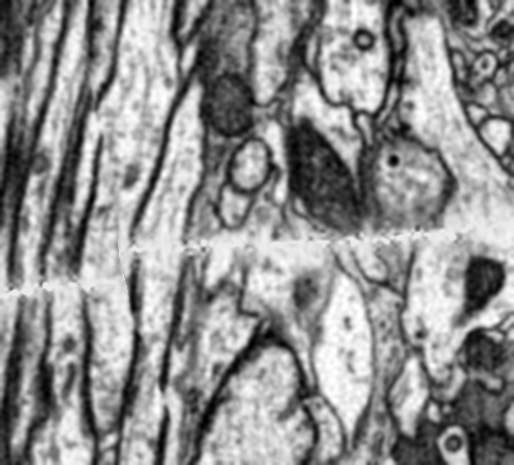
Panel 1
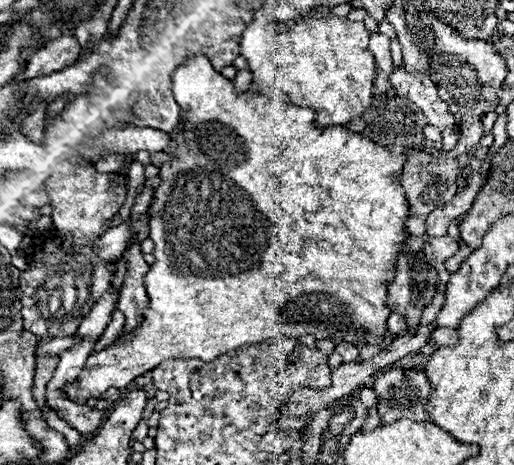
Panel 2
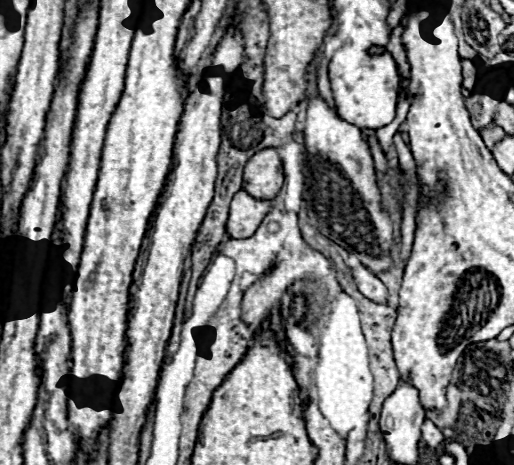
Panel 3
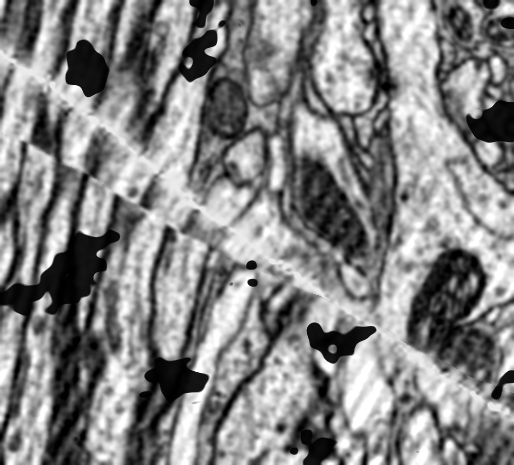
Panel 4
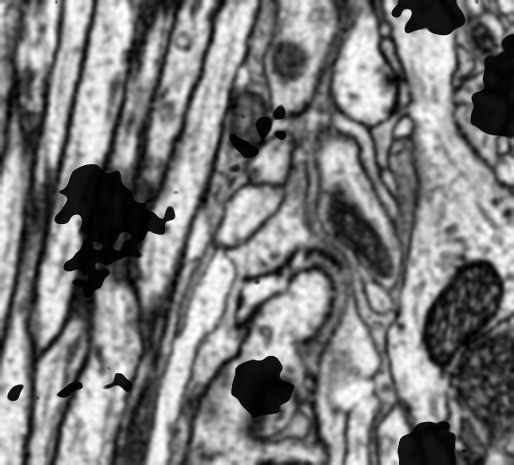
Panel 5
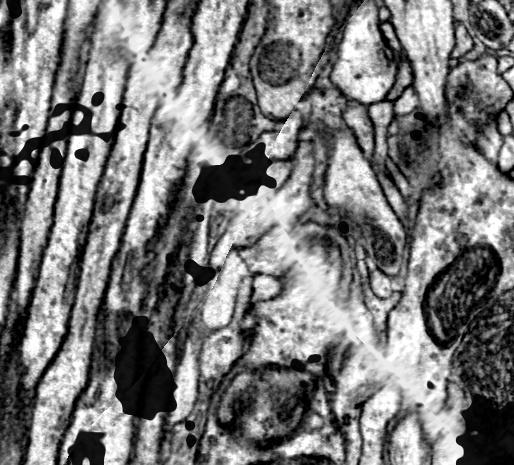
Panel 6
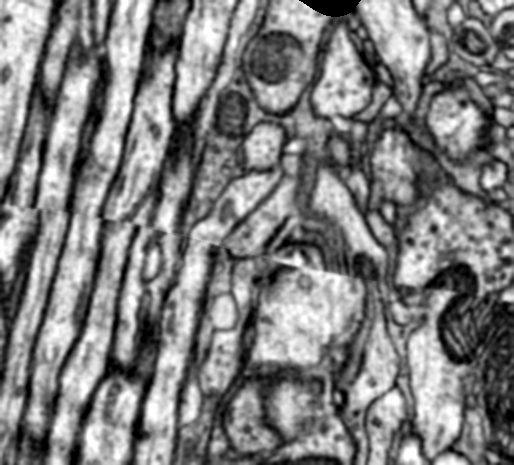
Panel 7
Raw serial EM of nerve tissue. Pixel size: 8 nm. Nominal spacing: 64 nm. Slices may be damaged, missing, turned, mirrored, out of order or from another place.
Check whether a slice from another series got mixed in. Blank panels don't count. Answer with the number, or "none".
2

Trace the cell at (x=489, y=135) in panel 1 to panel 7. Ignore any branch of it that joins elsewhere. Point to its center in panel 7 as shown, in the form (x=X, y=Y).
(x=494, y=174)

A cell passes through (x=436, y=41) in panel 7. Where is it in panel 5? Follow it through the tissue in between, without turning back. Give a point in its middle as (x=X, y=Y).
(x=466, y=62)

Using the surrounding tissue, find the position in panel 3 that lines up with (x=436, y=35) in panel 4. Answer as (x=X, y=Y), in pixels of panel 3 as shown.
(x=456, y=47)

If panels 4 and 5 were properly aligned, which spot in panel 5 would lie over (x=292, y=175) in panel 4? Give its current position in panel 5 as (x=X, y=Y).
(x=312, y=187)

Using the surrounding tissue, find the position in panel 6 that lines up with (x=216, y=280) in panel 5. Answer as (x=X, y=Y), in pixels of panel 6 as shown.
(x=230, y=278)

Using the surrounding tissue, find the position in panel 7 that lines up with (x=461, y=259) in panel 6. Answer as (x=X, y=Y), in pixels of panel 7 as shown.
(x=441, y=275)

